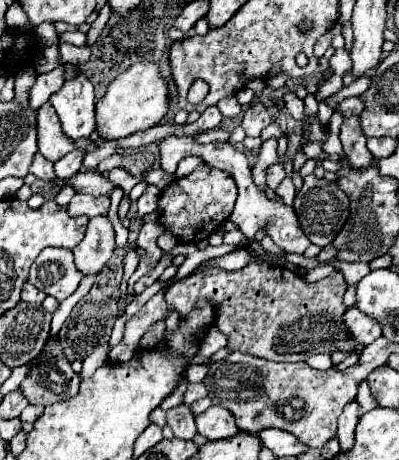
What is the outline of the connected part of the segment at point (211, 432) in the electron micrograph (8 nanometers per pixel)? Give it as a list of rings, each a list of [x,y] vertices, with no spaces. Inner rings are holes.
[[[224,407],[206,409],[202,415],[196,417],[196,425],[198,425],[198,433],[208,437],[210,441],[228,439],[238,433],[234,417]]]

